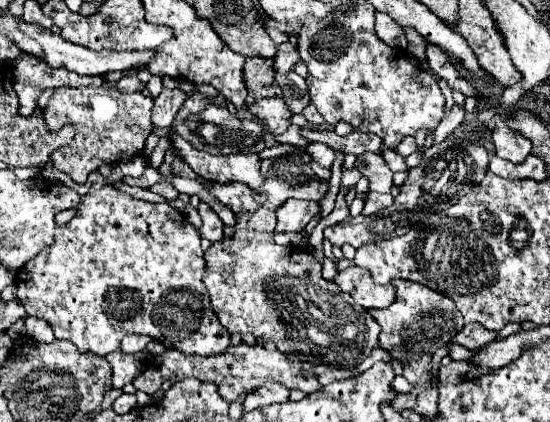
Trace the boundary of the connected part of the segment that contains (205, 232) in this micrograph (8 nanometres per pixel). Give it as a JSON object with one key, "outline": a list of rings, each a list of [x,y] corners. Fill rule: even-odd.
{"outline":[[[200,203],[200,209],[198,209],[200,217],[202,217],[202,227],[200,227],[200,235],[208,241],[218,241],[222,239],[222,227],[224,227],[224,221],[212,211],[210,205],[206,203]]]}

